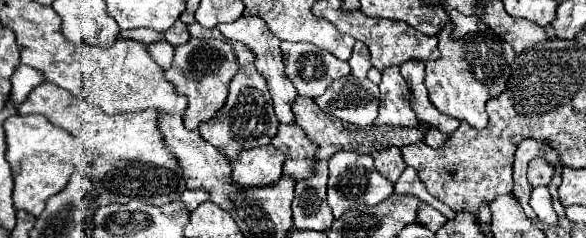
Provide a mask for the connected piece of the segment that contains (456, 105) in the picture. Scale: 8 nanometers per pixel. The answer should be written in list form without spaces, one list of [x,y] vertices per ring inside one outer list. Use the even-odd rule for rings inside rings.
[[[448,20],[446,26],[438,32],[438,50],[440,50],[440,58],[426,62],[426,88],[430,92],[432,104],[440,112],[444,112],[452,118],[466,120],[474,128],[484,128],[488,122],[488,114],[484,110],[486,100],[490,100],[490,96],[492,98],[498,96],[506,86],[506,78],[510,76],[510,62],[514,60],[512,46],[506,44],[506,40],[500,38],[498,34],[494,34],[492,30],[476,32],[476,34],[468,36],[466,42],[456,42],[456,40],[452,40],[452,22]]]

